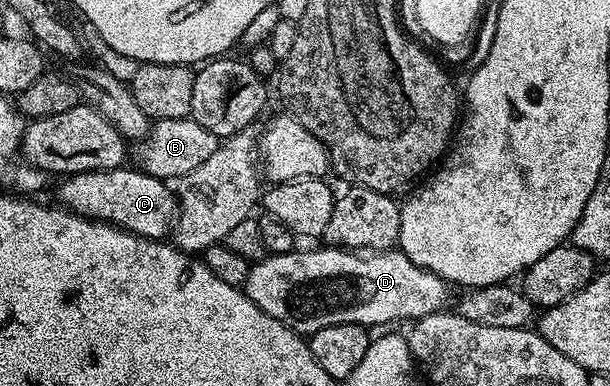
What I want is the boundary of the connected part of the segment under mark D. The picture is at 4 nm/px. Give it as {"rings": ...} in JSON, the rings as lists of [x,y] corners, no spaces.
{"rings":[[[329,244],[323,247],[323,250],[295,248],[286,254],[267,253],[265,258],[253,263],[248,272],[244,287],[248,300],[252,300],[256,308],[268,312],[268,316],[280,320],[303,336],[320,332],[320,328],[328,328],[332,324],[360,324],[375,328],[386,326],[389,322],[402,322],[405,318],[417,320],[429,314],[437,314],[445,307],[442,305],[446,302],[448,283],[440,276],[412,264],[412,260],[408,260],[401,249],[365,254]]]}

